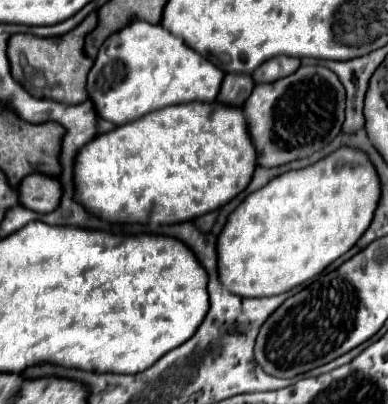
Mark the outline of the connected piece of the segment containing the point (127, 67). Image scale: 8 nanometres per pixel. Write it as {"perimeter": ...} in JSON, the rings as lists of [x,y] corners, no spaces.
{"perimeter":[[[132,21],[122,31],[110,35],[100,47],[94,67],[88,73],[88,93],[102,119],[124,125],[168,105],[214,101],[222,79],[222,69],[190,49],[184,39],[172,35],[162,25]]]}

